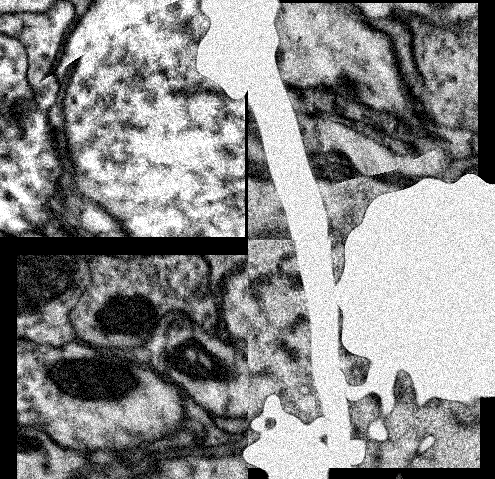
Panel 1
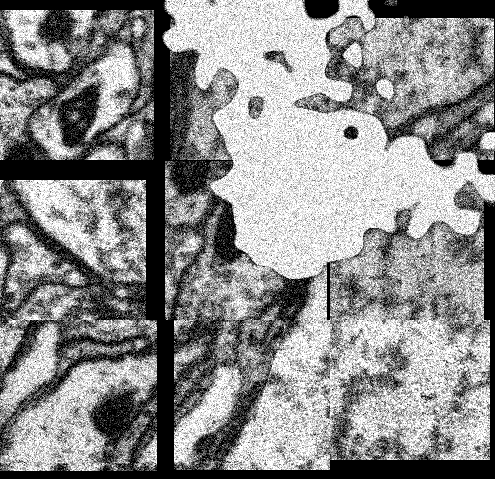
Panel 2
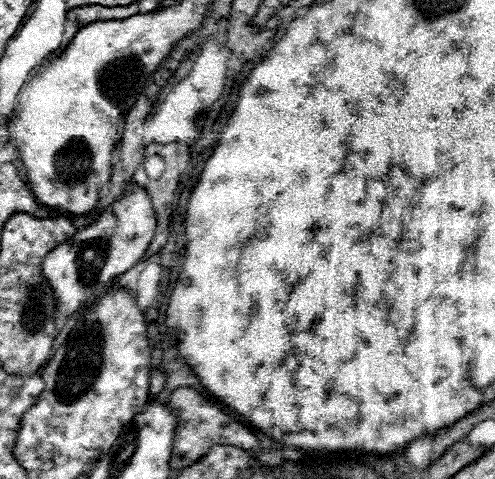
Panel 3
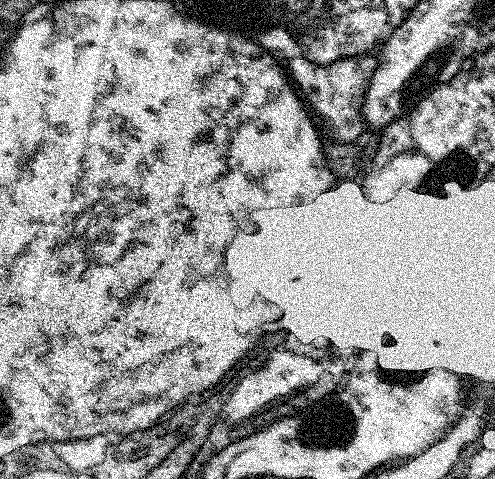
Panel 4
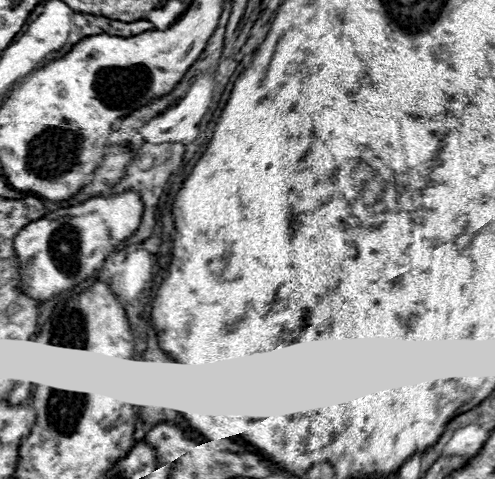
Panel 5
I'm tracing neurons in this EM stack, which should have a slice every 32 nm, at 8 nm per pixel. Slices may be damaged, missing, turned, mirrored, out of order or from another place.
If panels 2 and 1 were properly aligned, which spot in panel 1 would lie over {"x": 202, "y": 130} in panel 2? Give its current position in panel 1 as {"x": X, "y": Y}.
{"x": 216, "y": 474}

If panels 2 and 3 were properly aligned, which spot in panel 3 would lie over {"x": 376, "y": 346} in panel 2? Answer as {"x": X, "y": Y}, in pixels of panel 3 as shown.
{"x": 375, "y": 67}

